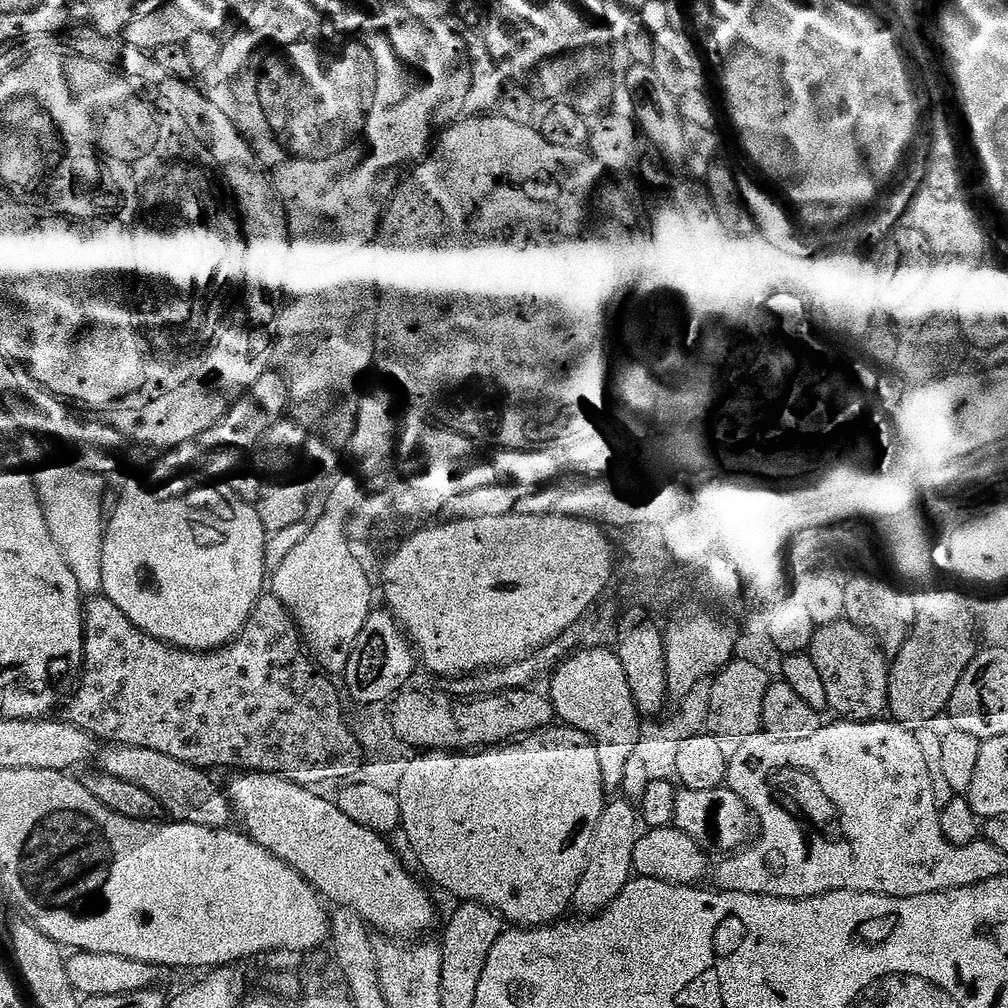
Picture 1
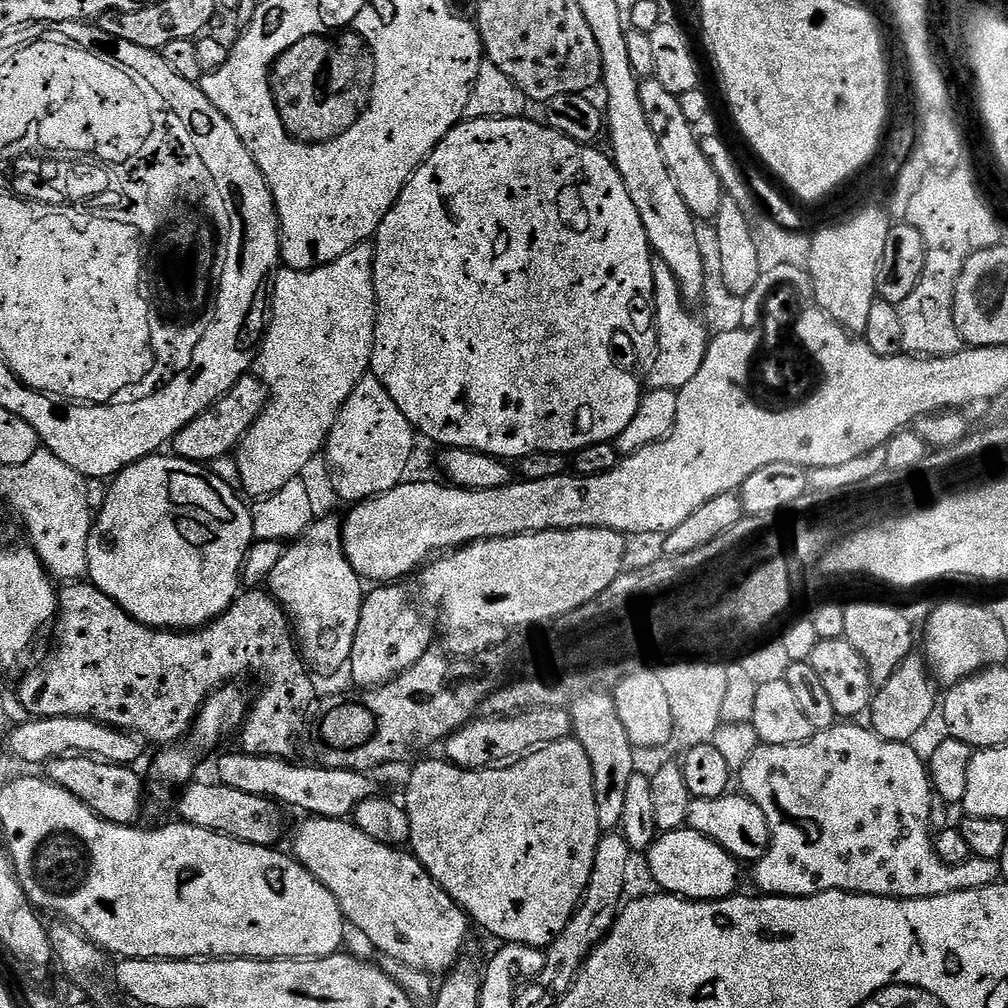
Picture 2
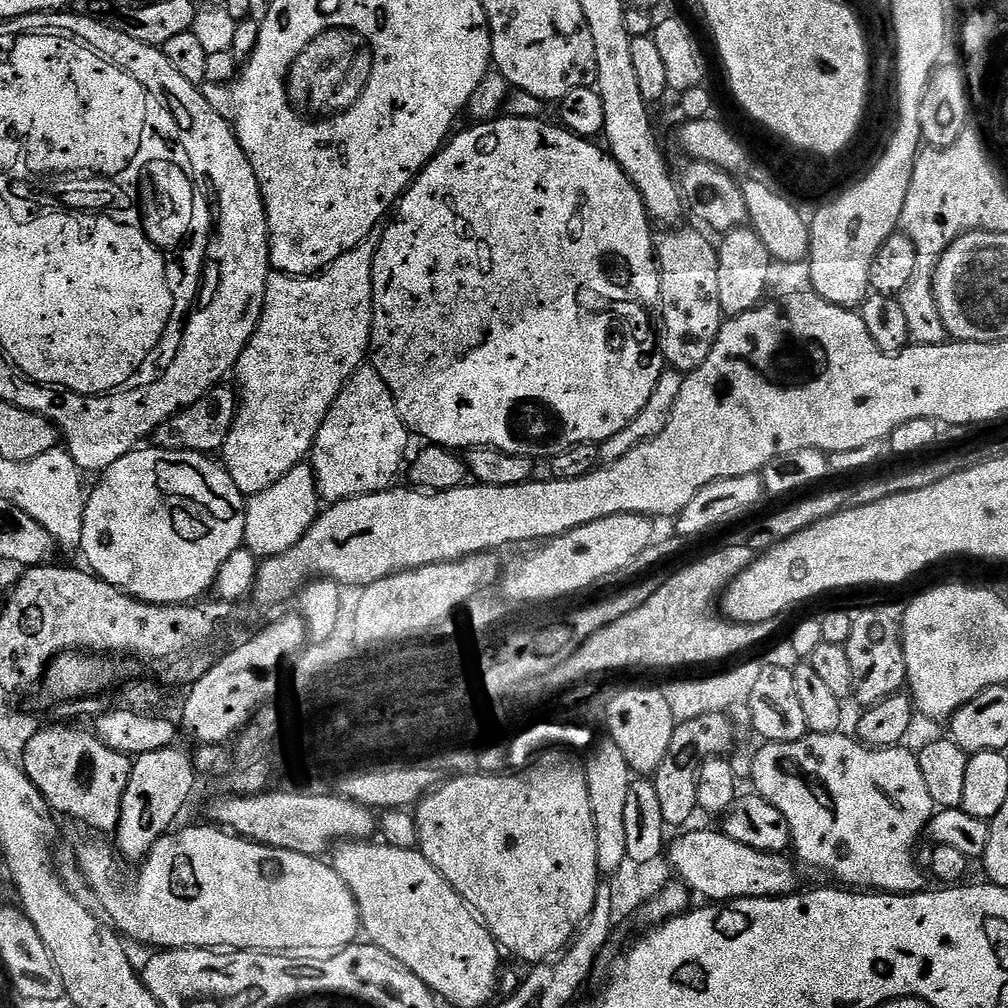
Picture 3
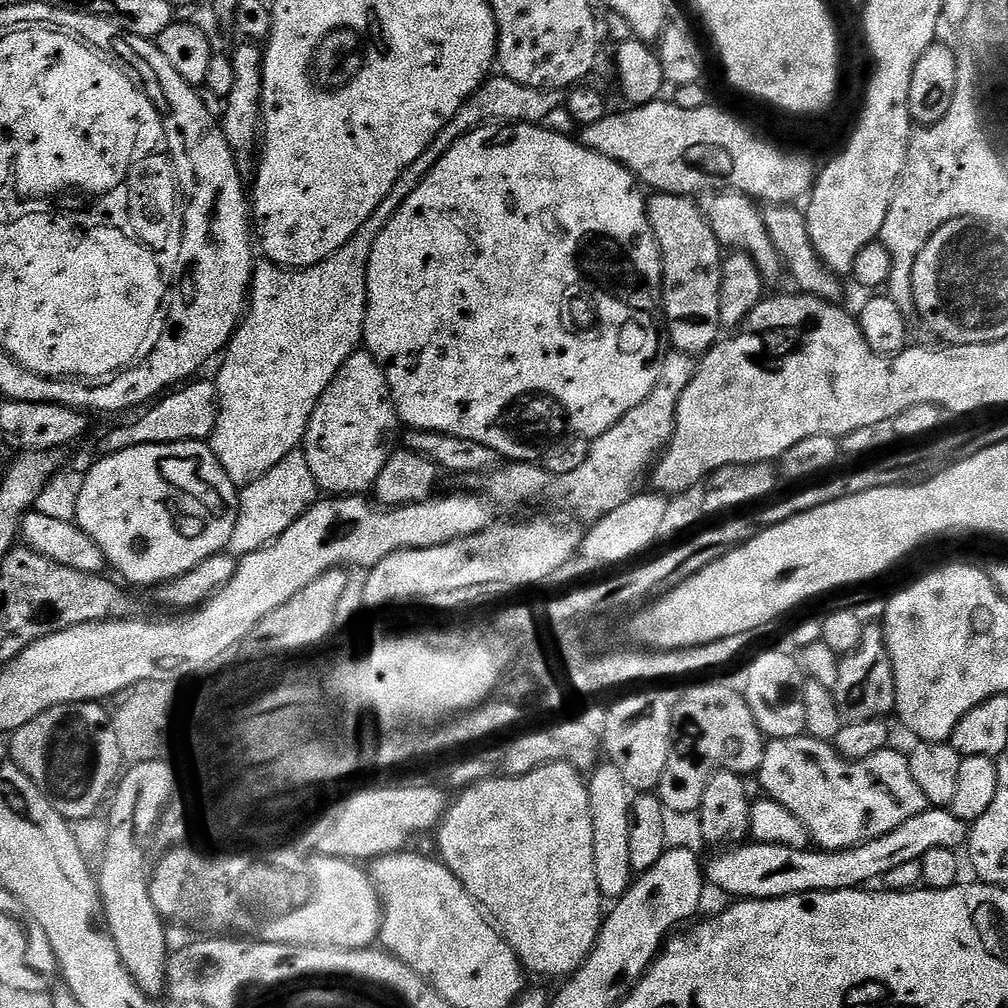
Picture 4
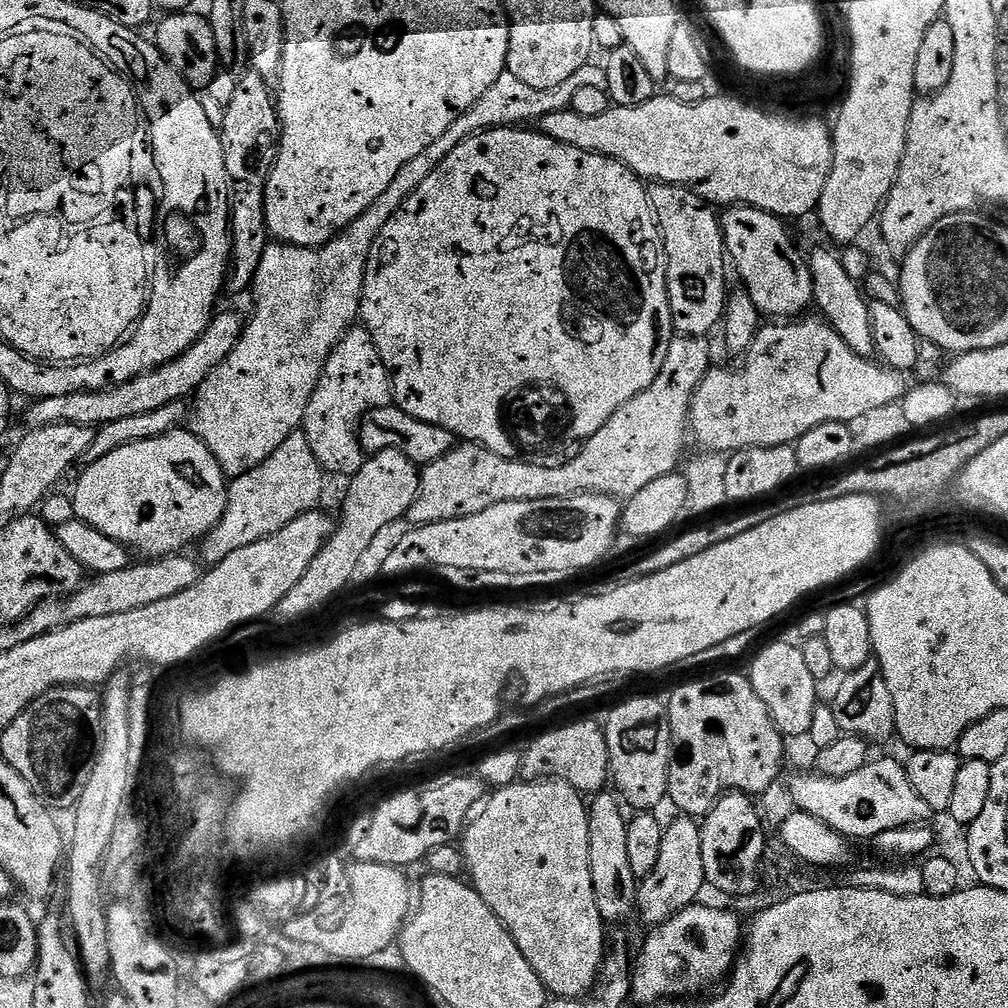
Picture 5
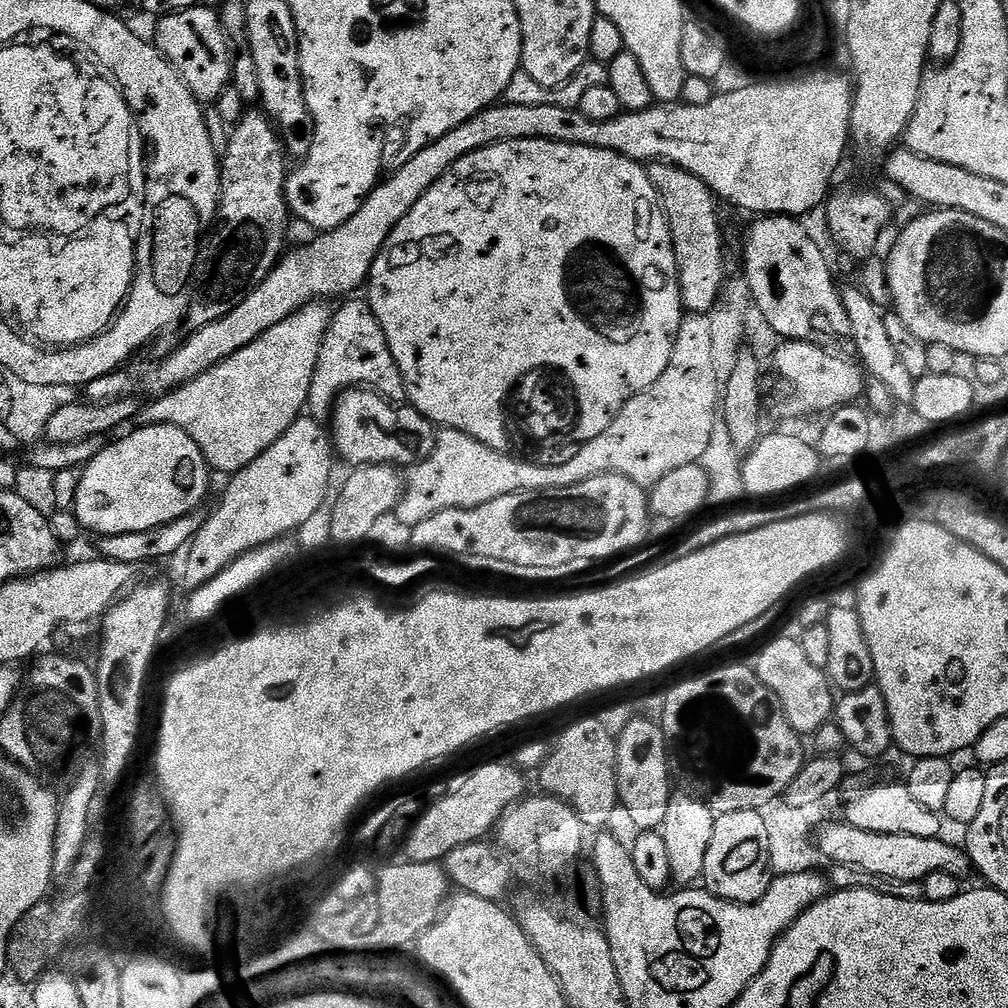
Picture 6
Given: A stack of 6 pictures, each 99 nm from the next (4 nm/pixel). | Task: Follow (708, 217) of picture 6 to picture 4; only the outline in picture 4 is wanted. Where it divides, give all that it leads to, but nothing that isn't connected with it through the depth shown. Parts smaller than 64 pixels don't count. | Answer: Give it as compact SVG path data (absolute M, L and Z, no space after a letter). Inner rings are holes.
M669 192L647 197L648 221L660 247L660 261L664 267L664 313L666 336L675 351L693 358L703 357L722 336L719 318L719 292L722 290L723 266L726 259L722 246L706 222L704 209L687 196L671 196Z

